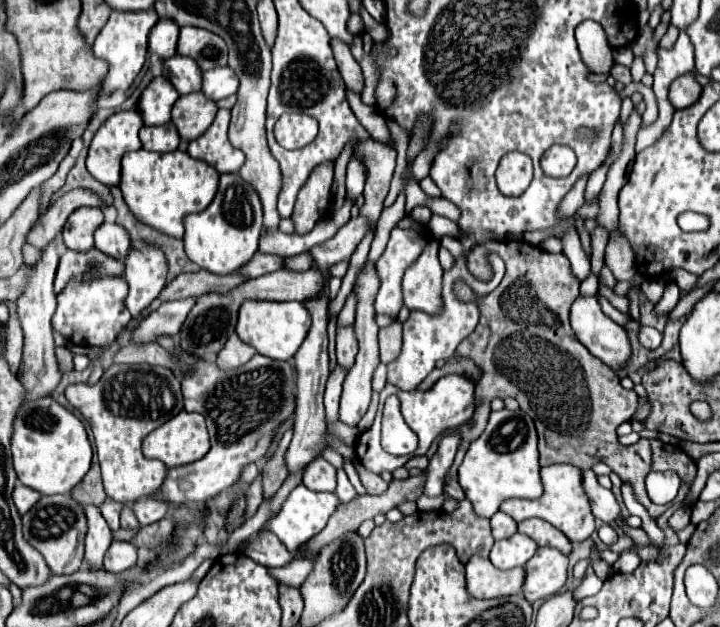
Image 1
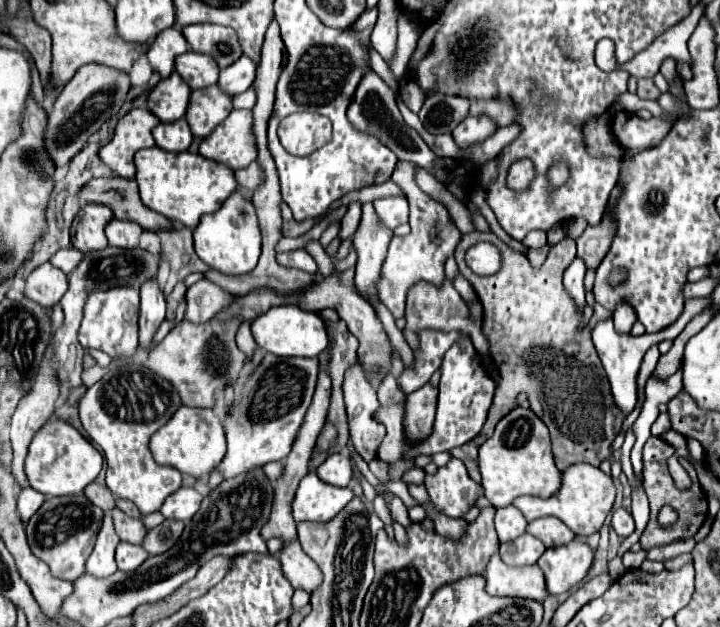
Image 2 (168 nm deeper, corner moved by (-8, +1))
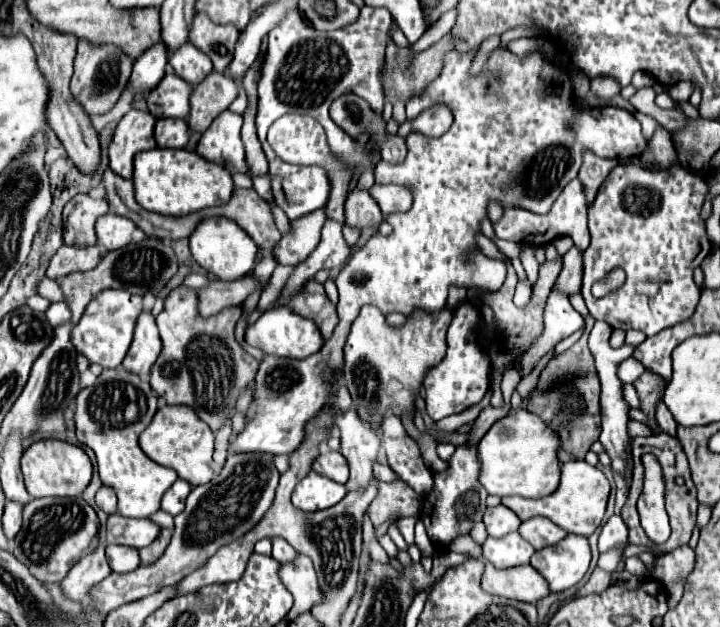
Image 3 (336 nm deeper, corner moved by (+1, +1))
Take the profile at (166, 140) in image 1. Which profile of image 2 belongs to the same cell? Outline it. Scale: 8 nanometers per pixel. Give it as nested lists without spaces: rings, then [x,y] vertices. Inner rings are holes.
[[[184,118],[170,122],[170,124],[158,124],[154,128],[154,140],[156,146],[168,150],[168,152],[184,152],[188,150],[192,142],[192,132],[190,126],[186,124]]]

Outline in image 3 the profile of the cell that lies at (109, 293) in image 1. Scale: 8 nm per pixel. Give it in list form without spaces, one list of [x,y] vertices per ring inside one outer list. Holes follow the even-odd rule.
[[[103,290],[87,304],[79,324],[71,332],[71,342],[75,350],[89,358],[89,362],[95,362],[103,368],[117,368],[133,340],[133,328],[135,320],[141,314],[143,304],[141,296],[131,294],[127,290]]]

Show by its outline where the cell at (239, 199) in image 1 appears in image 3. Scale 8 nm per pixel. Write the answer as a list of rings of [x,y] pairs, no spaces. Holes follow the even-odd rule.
[[[209,216],[197,224],[193,234],[189,236],[189,248],[199,266],[203,266],[207,272],[213,272],[221,280],[237,280],[247,276],[253,270],[257,244],[249,238],[245,230],[239,228],[237,222],[225,218],[225,216]]]

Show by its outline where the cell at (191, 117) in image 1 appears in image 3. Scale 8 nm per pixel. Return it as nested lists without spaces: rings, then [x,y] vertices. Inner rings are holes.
[[[213,70],[201,84],[193,88],[193,94],[189,98],[191,112],[187,118],[189,128],[195,132],[205,132],[215,120],[215,116],[227,110],[235,98],[237,86],[233,78]]]

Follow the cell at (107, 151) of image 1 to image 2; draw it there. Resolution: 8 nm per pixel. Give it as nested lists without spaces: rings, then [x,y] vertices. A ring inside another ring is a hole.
[[[142,108],[130,110],[116,126],[114,138],[102,146],[100,158],[106,166],[114,170],[116,176],[122,178],[134,178],[134,154],[140,148],[152,148],[152,128],[158,126],[160,120],[150,112]]]

